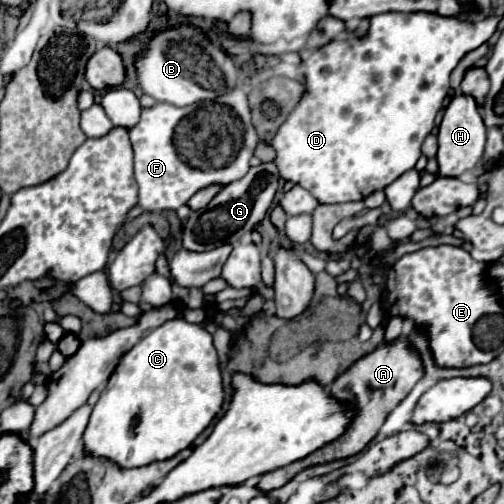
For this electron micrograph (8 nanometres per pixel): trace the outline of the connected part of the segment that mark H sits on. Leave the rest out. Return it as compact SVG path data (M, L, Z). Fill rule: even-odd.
M456 95L444 111L442 123L438 127L438 177L460 177L462 173L474 169L482 159L486 143L486 127L478 113L478 105L468 95Z

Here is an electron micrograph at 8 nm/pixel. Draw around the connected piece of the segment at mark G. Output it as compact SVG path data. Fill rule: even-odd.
M262 163L258 167L250 167L250 171L228 185L224 185L218 195L208 203L206 209L192 211L182 225L182 245L188 251L196 251L200 245L218 247L224 243L238 243L246 233L250 233L266 215L268 207L278 189L278 169L274 163Z

